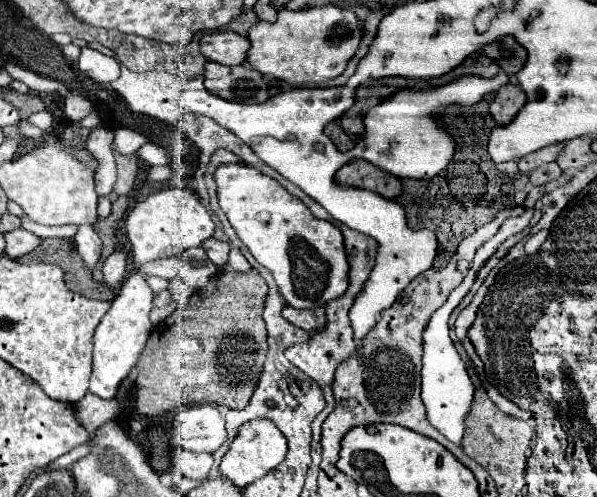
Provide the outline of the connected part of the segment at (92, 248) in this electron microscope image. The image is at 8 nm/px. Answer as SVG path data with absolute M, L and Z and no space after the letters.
M89 224L79 226L73 240L75 240L77 250L79 250L81 258L85 260L85 264L87 264L89 268L95 268L95 264L97 264L97 260L99 260L99 254L101 254L101 238L99 238L99 234L95 232L95 228L89 226Z

